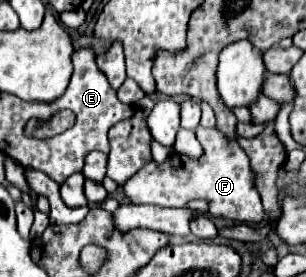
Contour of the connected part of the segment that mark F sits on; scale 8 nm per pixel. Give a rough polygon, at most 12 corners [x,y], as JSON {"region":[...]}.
{"region":[[197,128],[199,160],[145,164],[123,184],[133,204],[259,222],[249,158],[215,128]]}

